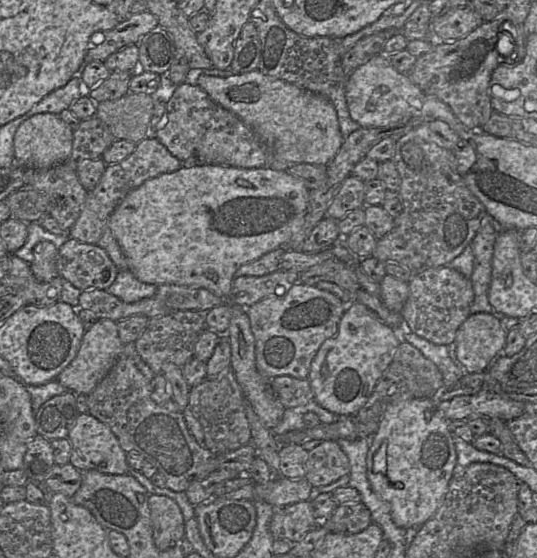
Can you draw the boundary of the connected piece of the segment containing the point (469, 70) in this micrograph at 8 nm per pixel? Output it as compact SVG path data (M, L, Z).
M498 16L491 21L483 21L477 28L467 36L455 41L435 41L433 48L416 58L415 64L407 73L411 81L417 85L425 94L434 95L447 104L455 116L471 130L481 130L481 127L488 121L494 111L488 95L488 86L491 74L498 64L517 64L516 52L509 56L501 56L496 50L498 33L505 18Z

